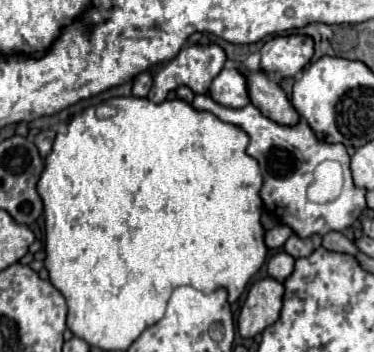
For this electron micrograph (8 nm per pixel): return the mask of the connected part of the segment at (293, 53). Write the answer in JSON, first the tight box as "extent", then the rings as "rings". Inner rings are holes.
{"extent":[261,36,313,78],"rings":[[[277,36],[261,48],[261,70],[293,78],[299,74],[313,56],[313,40],[309,36]]]}

